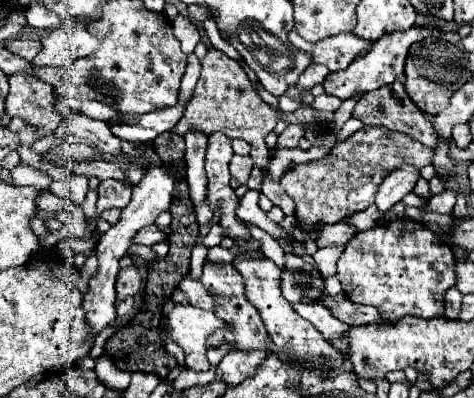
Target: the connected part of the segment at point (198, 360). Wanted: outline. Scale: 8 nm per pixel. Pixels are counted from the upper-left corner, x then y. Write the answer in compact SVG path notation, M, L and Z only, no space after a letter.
M176 304L166 324L172 340L178 342L186 354L186 366L194 372L210 370L210 362L206 358L208 334L224 328L224 320L220 320L210 310Z

